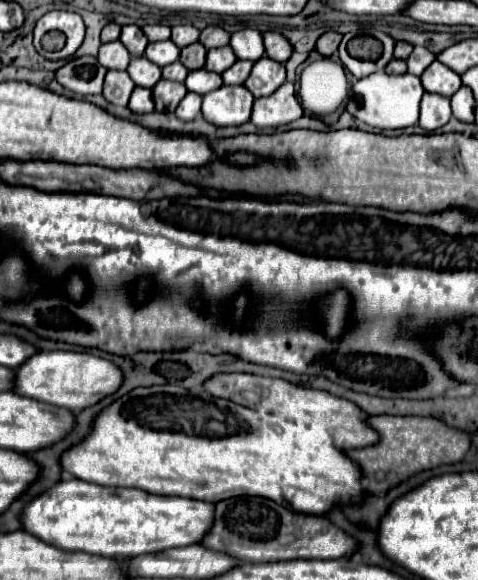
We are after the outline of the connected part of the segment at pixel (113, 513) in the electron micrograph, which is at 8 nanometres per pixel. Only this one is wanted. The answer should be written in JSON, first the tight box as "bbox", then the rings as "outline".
{"bbox":[23,478,215,557],"outline":[[[77,478],[63,480],[51,488],[49,493],[33,499],[23,511],[25,531],[37,535],[45,543],[51,543],[63,551],[85,551],[103,557],[137,557],[159,553],[173,547],[185,547],[201,543],[211,531],[215,505],[189,497],[167,497],[153,495],[141,489],[127,487],[103,487]]]}

